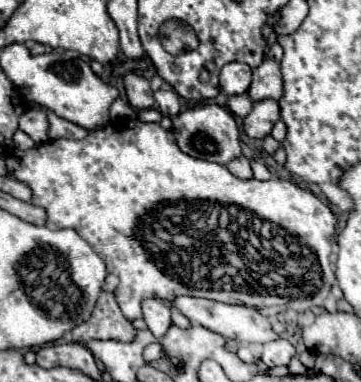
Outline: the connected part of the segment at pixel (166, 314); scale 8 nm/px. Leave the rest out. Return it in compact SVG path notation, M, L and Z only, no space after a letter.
M149 298L143 300L143 320L147 322L147 328L157 336L163 338L169 326L173 324L171 320L171 310L161 298Z

